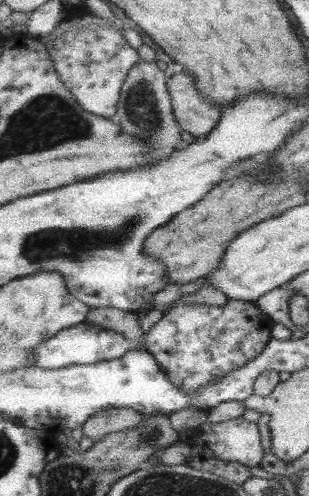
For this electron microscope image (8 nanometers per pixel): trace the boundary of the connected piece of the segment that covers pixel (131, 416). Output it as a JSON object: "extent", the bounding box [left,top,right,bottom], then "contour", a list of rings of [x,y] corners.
{"extent":[82,408,145,444],"contour":[[[112,408],[91,417],[82,426],[82,432],[96,444],[106,435],[140,427],[144,420],[145,417],[132,408]]]}

